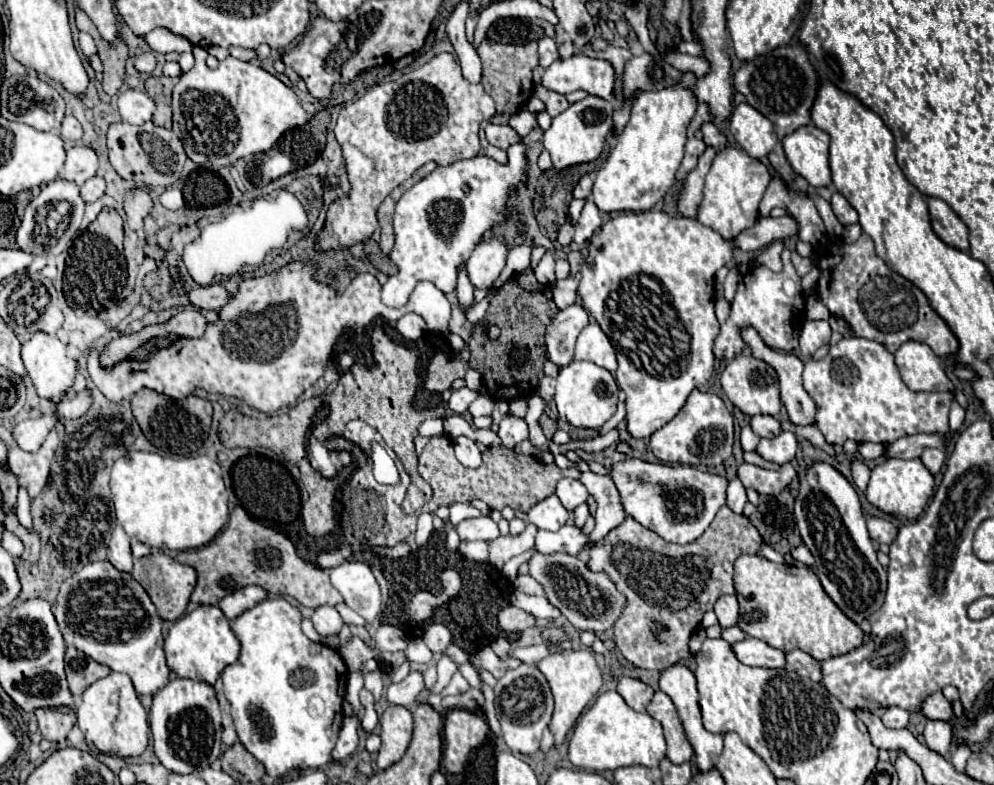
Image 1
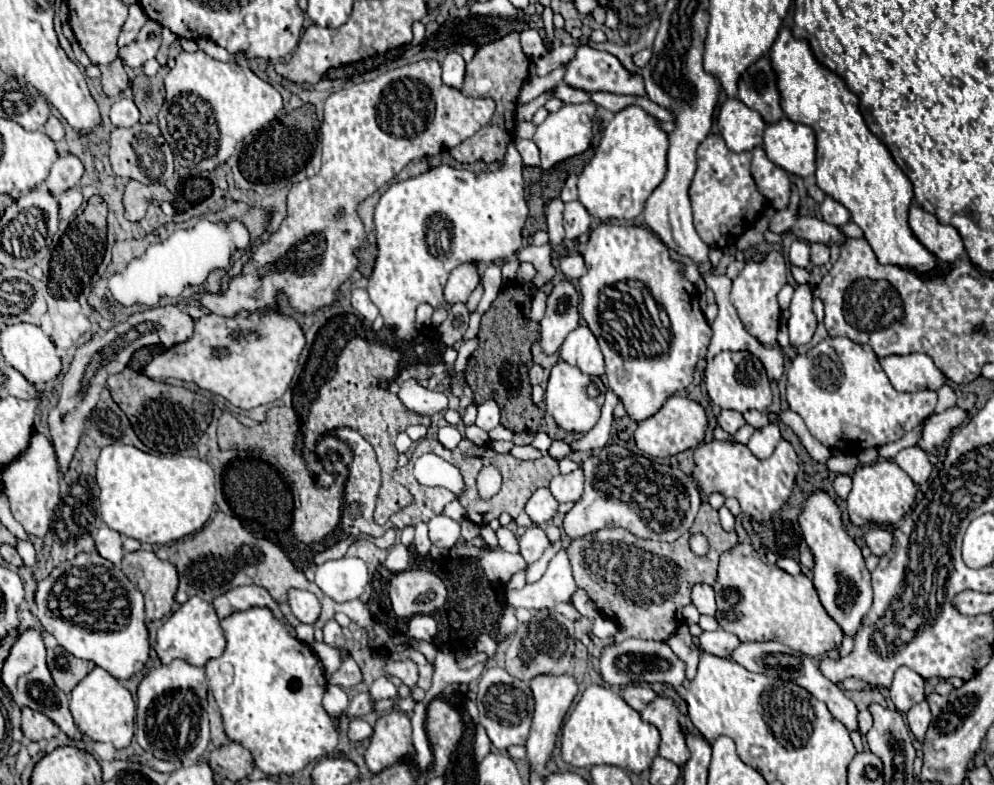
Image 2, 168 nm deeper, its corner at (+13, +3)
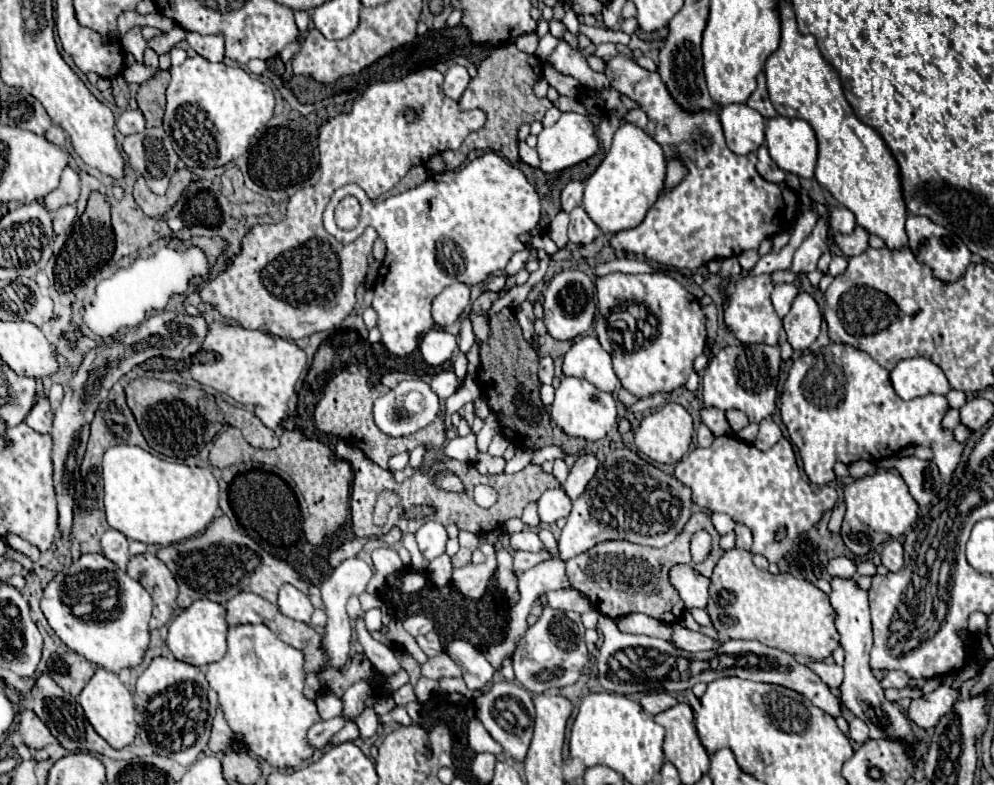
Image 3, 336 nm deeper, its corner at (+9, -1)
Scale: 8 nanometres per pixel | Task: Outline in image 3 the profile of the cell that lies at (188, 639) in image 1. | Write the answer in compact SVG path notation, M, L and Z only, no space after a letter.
M196 600L190 608L182 610L168 628L168 648L172 650L176 660L190 662L192 666L204 666L210 662L218 662L226 654L226 608L212 600Z

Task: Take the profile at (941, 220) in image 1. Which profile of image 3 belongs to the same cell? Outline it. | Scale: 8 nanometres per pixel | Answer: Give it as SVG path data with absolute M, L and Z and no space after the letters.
M908 216L906 218L906 234L908 234L908 246L914 252L916 260L926 264L932 270L934 278L942 280L944 284L952 284L962 278L962 274L966 272L966 268L970 264L972 252L966 248L966 244L956 234L952 234L944 226L930 222L926 216Z

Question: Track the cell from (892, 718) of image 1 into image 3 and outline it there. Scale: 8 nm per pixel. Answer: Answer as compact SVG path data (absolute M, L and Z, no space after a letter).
M852 718L848 724L850 724L850 732L848 732L850 740L854 740L858 744L868 740L868 726L866 726L866 722L862 722L860 718Z

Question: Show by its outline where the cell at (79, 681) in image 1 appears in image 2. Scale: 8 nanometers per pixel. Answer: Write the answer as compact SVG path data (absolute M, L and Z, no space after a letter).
M62 646L48 648L48 668L52 672L52 678L56 686L62 692L72 692L72 688L90 672L94 670L94 662L74 658L70 652L66 652Z

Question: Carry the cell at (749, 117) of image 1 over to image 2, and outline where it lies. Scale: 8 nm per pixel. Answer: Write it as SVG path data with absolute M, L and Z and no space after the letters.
M728 98L716 118L718 130L732 152L754 150L762 144L764 120L756 110L750 110L738 98Z

